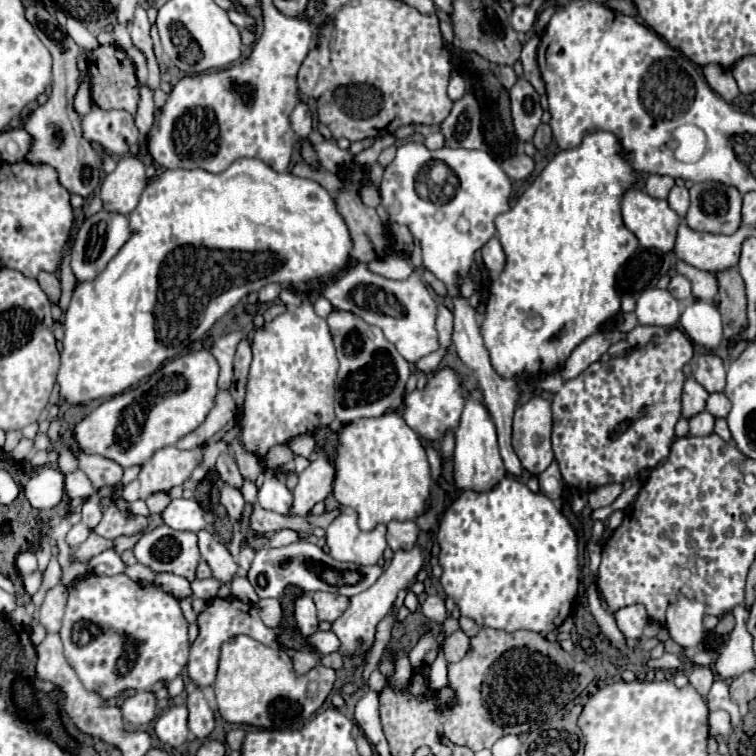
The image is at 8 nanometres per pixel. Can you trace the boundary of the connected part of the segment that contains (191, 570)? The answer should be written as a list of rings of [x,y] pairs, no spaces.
[[[165,525],[143,533],[133,545],[133,553],[137,563],[149,567],[151,571],[175,573],[189,581],[195,579],[195,569],[201,559],[195,533],[175,531]]]

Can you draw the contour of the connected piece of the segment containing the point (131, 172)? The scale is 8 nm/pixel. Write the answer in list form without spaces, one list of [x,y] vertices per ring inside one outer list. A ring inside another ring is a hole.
[[[131,155],[123,157],[117,163],[115,171],[103,179],[99,191],[99,197],[103,201],[103,211],[129,215],[137,207],[145,185],[147,177],[143,161]]]

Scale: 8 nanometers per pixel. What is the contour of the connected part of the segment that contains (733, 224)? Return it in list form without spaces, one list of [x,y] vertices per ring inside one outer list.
[[[695,183],[691,189],[687,225],[695,231],[731,235],[741,227],[741,193],[721,183]]]

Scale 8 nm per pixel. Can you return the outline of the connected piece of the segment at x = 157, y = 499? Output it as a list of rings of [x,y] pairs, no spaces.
[[[161,493],[161,495],[151,495],[149,499],[147,499],[147,507],[149,507],[149,511],[151,513],[157,513],[157,511],[161,511],[161,507],[163,505],[167,505],[171,499],[167,497],[167,493]]]

